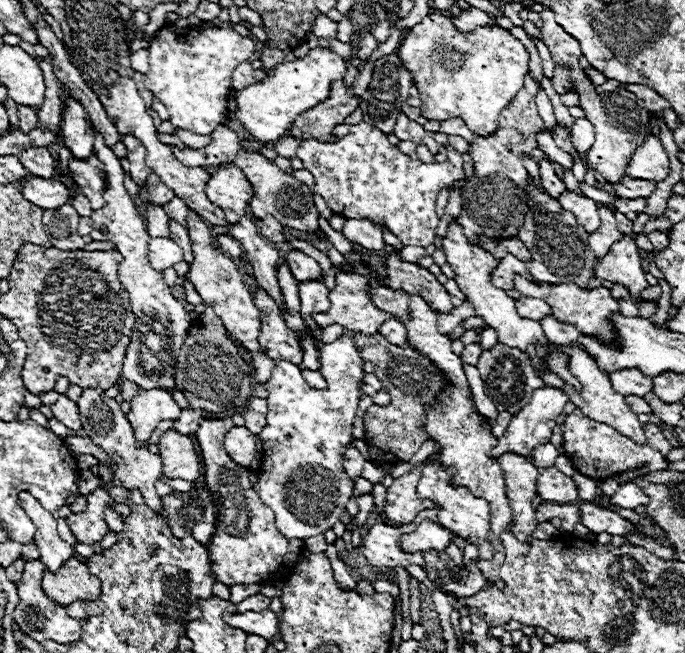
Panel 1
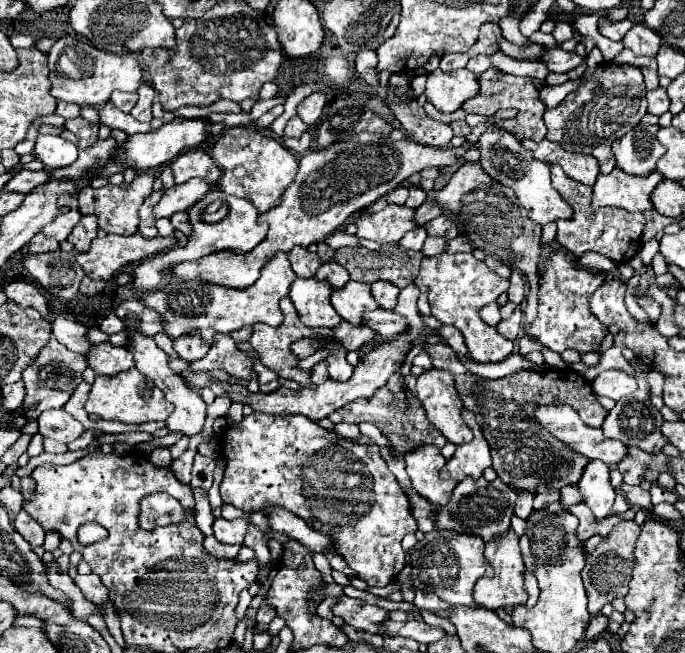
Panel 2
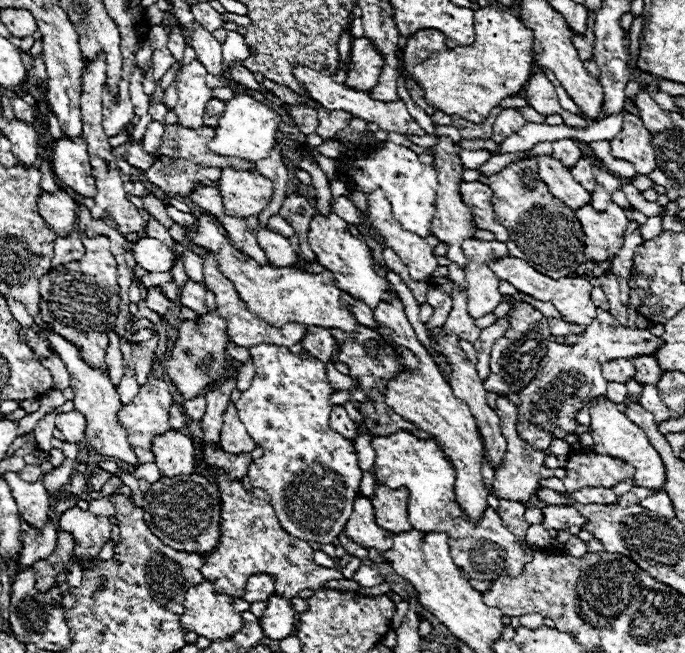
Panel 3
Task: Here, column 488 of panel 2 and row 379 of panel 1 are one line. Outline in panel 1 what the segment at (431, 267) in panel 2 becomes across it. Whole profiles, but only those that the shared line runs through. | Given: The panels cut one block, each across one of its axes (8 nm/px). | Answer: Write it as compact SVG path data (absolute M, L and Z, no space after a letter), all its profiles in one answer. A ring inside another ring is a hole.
M342 334L332 344L326 344L320 354L320 374L328 382L328 390L316 390L310 388L302 376L296 376L296 366L290 362L274 362L274 370L270 380L264 384L264 388L270 392L268 396L268 416L266 416L266 428L258 434L262 442L262 464L258 482L254 484L254 492L274 510L276 526L286 538L298 538L306 540L316 534L324 534L330 530L342 516L348 500L354 494L354 482L348 478L342 460L344 450L352 438L352 424L358 410L360 400L360 386L364 378L362 370L364 360L360 358L360 352L354 344L354 338L350 334Z

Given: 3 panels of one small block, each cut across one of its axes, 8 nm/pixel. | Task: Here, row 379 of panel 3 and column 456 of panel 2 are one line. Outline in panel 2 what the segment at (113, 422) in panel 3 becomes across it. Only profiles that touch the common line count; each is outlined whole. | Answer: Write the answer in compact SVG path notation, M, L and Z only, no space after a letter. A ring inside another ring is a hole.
M468 68L442 72L434 70L426 76L426 98L442 112L454 112L478 94L478 78Z

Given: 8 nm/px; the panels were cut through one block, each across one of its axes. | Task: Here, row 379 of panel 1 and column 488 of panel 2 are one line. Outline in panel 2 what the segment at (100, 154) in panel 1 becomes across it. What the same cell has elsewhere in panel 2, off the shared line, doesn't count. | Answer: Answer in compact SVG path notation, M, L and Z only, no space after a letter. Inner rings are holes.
M486 128L486 132L478 140L478 148L480 148L480 166L484 168L484 172L488 176L492 176L494 180L498 180L500 184L512 188L514 194L518 196L520 204L526 210L530 210L530 218L534 222L546 224L556 218L570 218L572 216L570 204L558 194L558 190L550 182L548 166L544 162L538 162L530 154L530 150L526 150L514 138L514 134L510 134L506 130L498 130L498 128Z

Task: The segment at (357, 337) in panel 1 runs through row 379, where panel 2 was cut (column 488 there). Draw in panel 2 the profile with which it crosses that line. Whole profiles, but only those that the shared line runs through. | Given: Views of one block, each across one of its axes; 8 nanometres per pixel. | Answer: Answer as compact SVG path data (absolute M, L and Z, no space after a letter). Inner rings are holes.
M430 344L428 354L436 368L448 370L456 376L454 380L456 380L458 396L462 398L464 408L476 414L476 422L480 424L484 438L490 444L492 468L496 470L498 478L502 478L514 490L526 488L530 492L536 492L536 484L540 480L552 480L554 484L560 486L574 484L580 480L588 460L572 452L568 446L558 442L546 430L542 430L542 426L532 416L534 416L534 408L540 404L568 404L588 424L602 426L604 408L598 404L594 392L590 390L588 380L582 374L578 374L576 370L574 372L562 370L562 378L556 378L554 372L542 374L530 370L518 370L510 376L488 380L470 374L448 344Z

